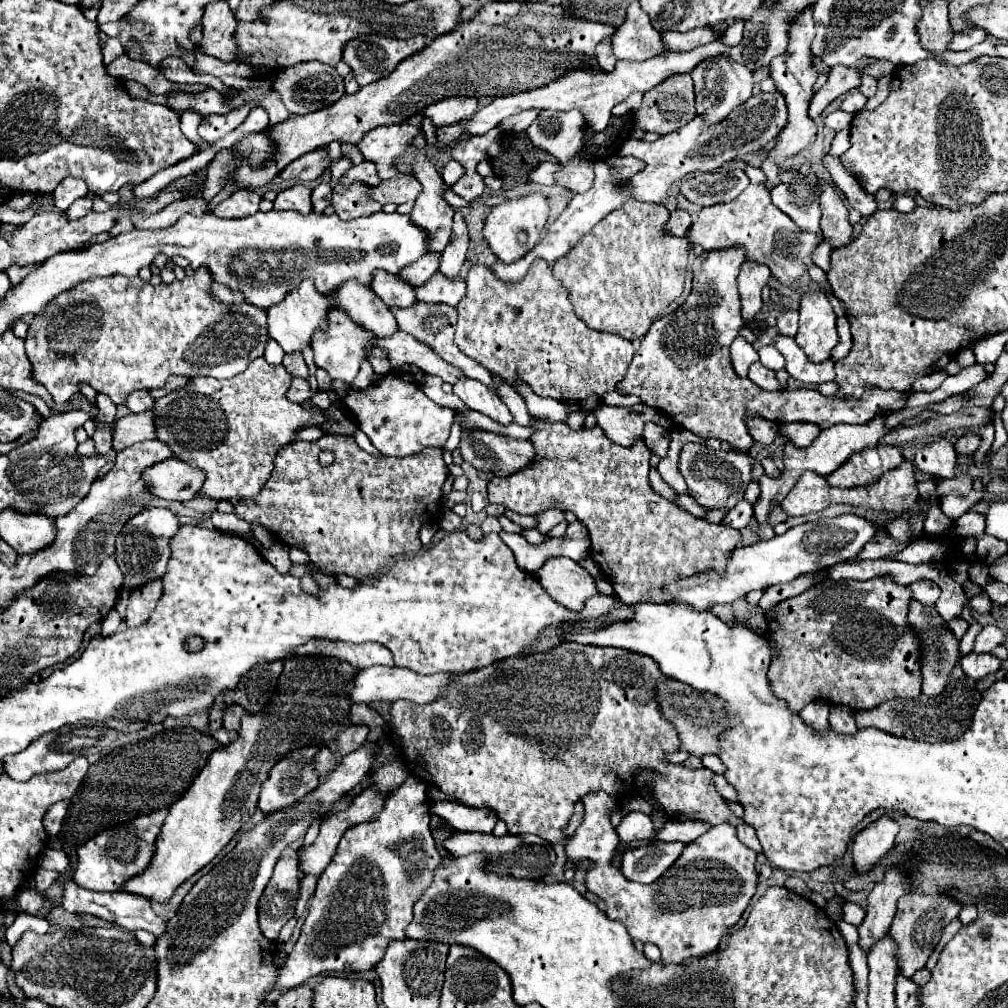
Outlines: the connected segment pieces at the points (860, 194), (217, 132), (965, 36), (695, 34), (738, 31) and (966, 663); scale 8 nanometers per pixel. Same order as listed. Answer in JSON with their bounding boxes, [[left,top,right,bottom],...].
[[823,155,877,213],[199,107,249,143],[949,29,987,51],[663,27,719,51],[721,21,743,47],[961,653,1001,681]]

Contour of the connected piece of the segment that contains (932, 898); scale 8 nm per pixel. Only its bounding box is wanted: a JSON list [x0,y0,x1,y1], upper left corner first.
[889,893,963,977]

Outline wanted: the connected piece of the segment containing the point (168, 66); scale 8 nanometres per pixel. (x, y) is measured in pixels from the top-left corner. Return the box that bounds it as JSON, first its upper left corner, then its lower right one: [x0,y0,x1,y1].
[160,57,235,95]

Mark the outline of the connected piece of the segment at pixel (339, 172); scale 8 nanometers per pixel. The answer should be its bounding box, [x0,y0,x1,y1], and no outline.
[331,155,353,188]

